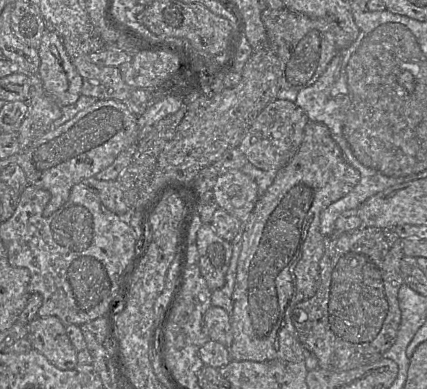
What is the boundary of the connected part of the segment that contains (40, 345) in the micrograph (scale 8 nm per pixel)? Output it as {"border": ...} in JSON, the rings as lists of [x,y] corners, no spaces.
{"border":[[[56,316],[36,317],[28,324],[27,339],[34,350],[60,370],[77,367],[78,352],[72,345],[66,326]]]}

